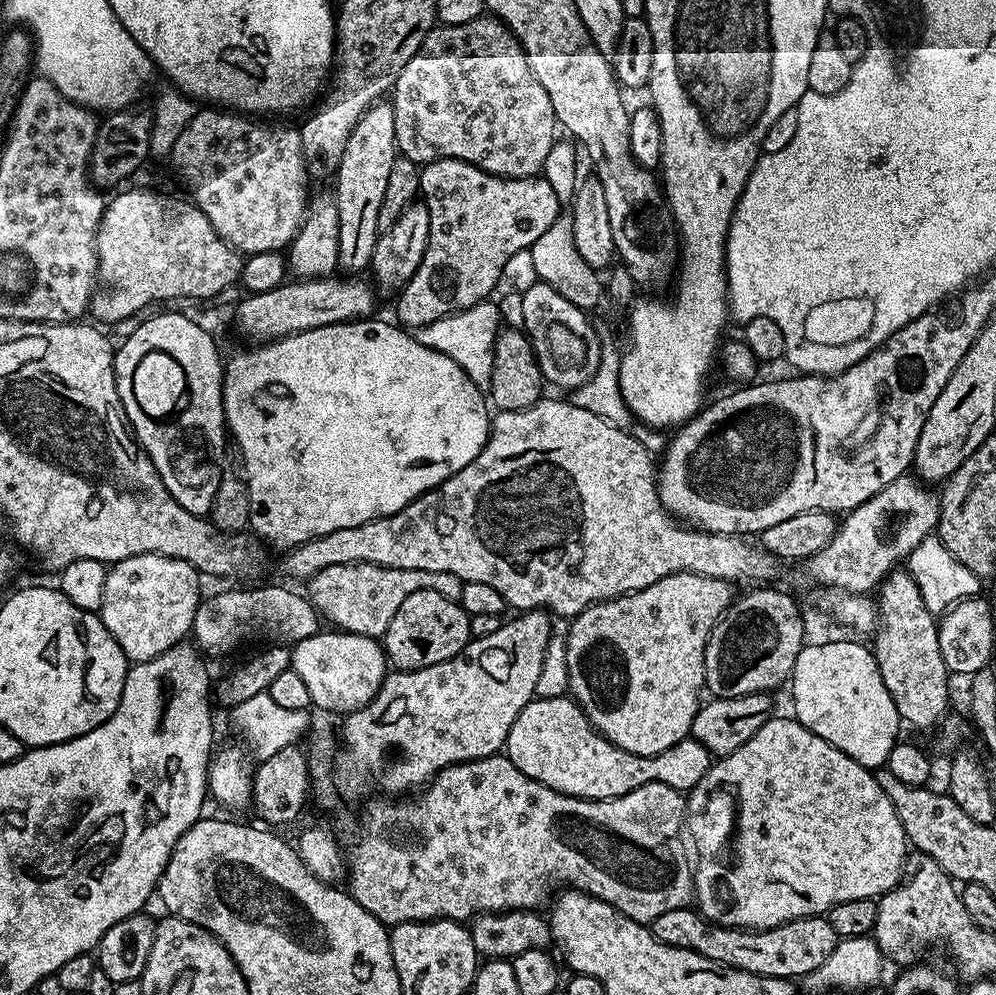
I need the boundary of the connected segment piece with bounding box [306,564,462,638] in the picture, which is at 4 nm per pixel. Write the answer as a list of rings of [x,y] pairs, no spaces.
[[[343,564],[326,566],[326,570],[314,574],[307,581],[306,595],[317,613],[327,623],[328,620],[332,623],[329,625],[345,632],[380,638],[390,626],[390,618],[398,614],[398,606],[402,606],[414,590],[438,590],[438,594],[459,601],[461,587],[462,581],[449,572],[402,570],[377,564]]]

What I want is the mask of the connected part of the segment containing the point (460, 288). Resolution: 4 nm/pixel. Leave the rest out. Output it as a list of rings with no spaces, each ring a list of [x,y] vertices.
[[[442,158],[423,165],[422,196],[430,214],[430,238],[418,270],[408,279],[398,296],[399,323],[408,330],[418,330],[438,318],[489,299],[504,267],[519,252],[527,253],[532,244],[553,226],[562,211],[558,196],[546,179],[527,176],[521,180],[508,180],[505,176],[495,176],[458,158]]]

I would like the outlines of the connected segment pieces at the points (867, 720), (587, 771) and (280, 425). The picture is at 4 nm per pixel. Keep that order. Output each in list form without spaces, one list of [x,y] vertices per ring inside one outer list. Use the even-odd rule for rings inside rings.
[[[828,640],[825,644],[805,643],[794,662],[794,670],[790,677],[792,688],[792,708],[795,719],[806,726],[818,738],[830,742],[838,750],[842,750],[854,762],[869,770],[879,770],[888,762],[890,750],[898,742],[896,736],[902,729],[902,721],[894,706],[894,698],[890,690],[886,690],[886,682],[882,682],[882,674],[878,670],[875,651],[856,640]]]
[[[568,694],[533,698],[518,714],[506,745],[506,755],[514,762],[514,766],[518,766],[522,774],[538,781],[539,784],[545,784],[547,788],[561,787],[560,763],[567,756],[576,756],[576,761],[572,764],[572,773],[568,776],[568,784],[572,787],[569,789],[581,798],[593,795],[592,752],[596,752],[597,758],[601,760],[600,768],[604,771],[604,781],[601,782],[600,788],[604,791],[601,793],[608,796],[620,796],[650,782],[662,782],[687,794],[714,763],[710,753],[697,740],[691,738],[680,740],[674,746],[670,746],[670,750],[657,756],[635,756],[626,750],[615,748],[610,741],[597,739],[591,722],[584,717],[576,701]]]
[[[361,318],[347,324],[311,328],[292,336],[284,336],[280,340],[261,343],[253,347],[256,348],[253,352],[236,352],[232,357],[227,357],[224,365],[224,423],[231,439],[232,436],[236,439],[240,456],[244,459],[242,475],[250,498],[248,522],[251,531],[269,545],[305,544],[334,530],[346,530],[350,526],[362,526],[371,520],[392,516],[412,500],[440,487],[443,480],[449,480],[451,476],[458,474],[458,470],[470,466],[470,462],[478,458],[482,446],[488,441],[490,408],[486,403],[485,393],[477,388],[452,358],[426,346],[411,331],[395,323],[387,324],[384,320],[376,319]]]

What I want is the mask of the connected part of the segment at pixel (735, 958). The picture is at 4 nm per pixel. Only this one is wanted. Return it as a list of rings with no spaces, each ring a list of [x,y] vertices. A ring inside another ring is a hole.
[[[824,914],[791,920],[777,928],[763,930],[734,928],[731,929],[730,936],[732,936],[731,967],[781,978],[811,977],[813,972],[817,972],[824,965],[826,958],[834,954],[838,943],[834,926],[830,926],[828,917]]]

